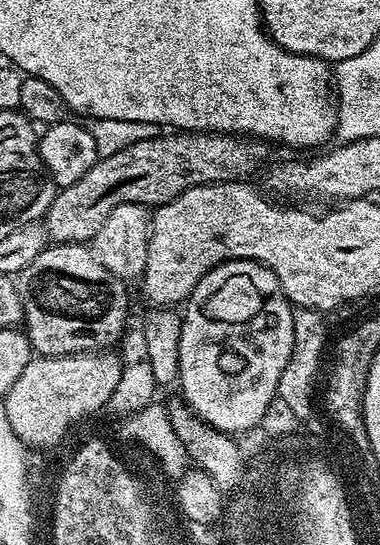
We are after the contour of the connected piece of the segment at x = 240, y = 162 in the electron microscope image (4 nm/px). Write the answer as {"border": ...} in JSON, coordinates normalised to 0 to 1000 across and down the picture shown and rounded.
{"border":[[[439,244],[432,255],[366,255],[295,284],[274,283],[213,325],[213,332],[192,332],[192,339],[147,349],[145,365],[129,376],[118,396],[124,437],[137,448],[216,446],[247,440],[250,431],[276,413],[276,398],[308,383],[308,376],[332,372],[376,372],[392,383],[405,383],[424,372],[455,369],[487,347],[526,343],[553,336],[603,336],[639,332],[682,305],[689,308],[705,297],[700,261],[637,248],[582,248],[574,244]]]}

